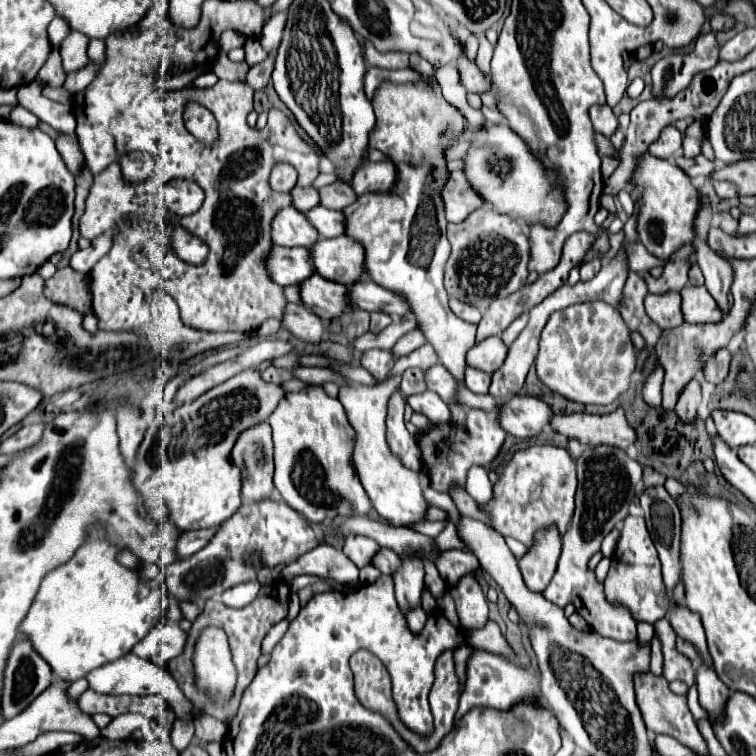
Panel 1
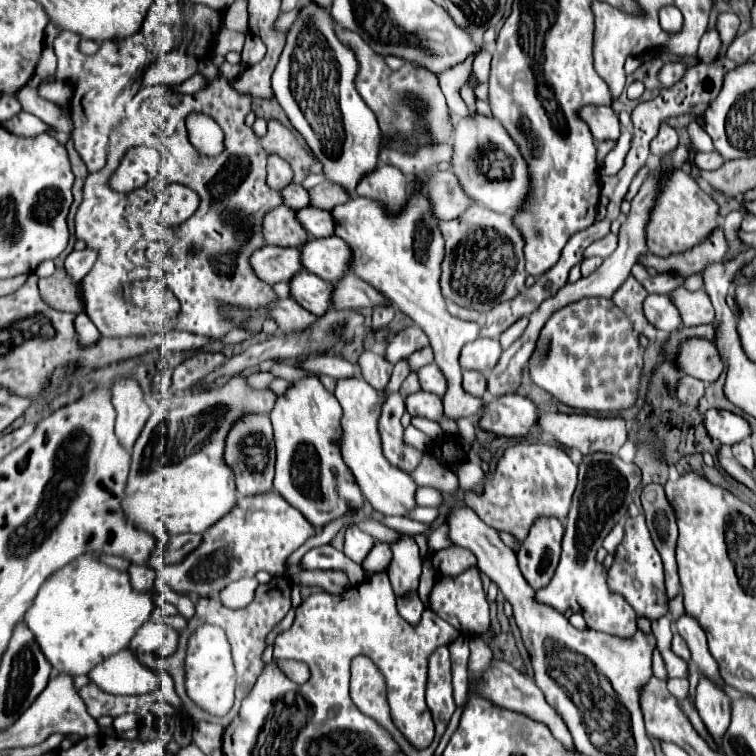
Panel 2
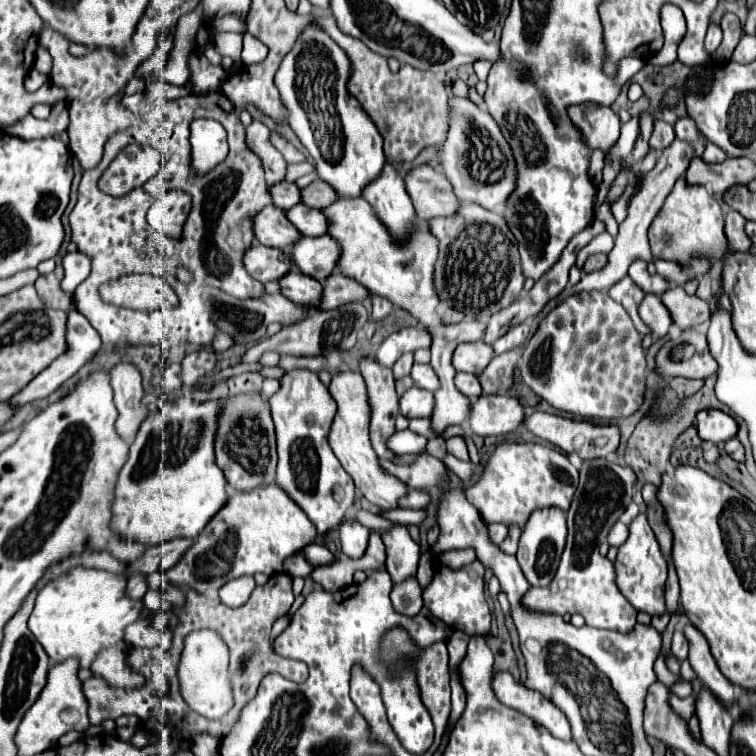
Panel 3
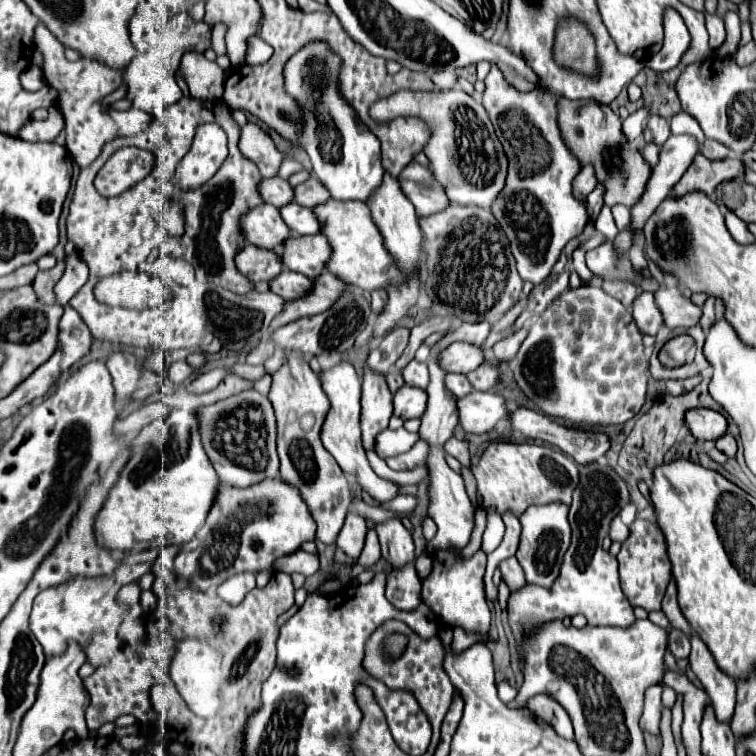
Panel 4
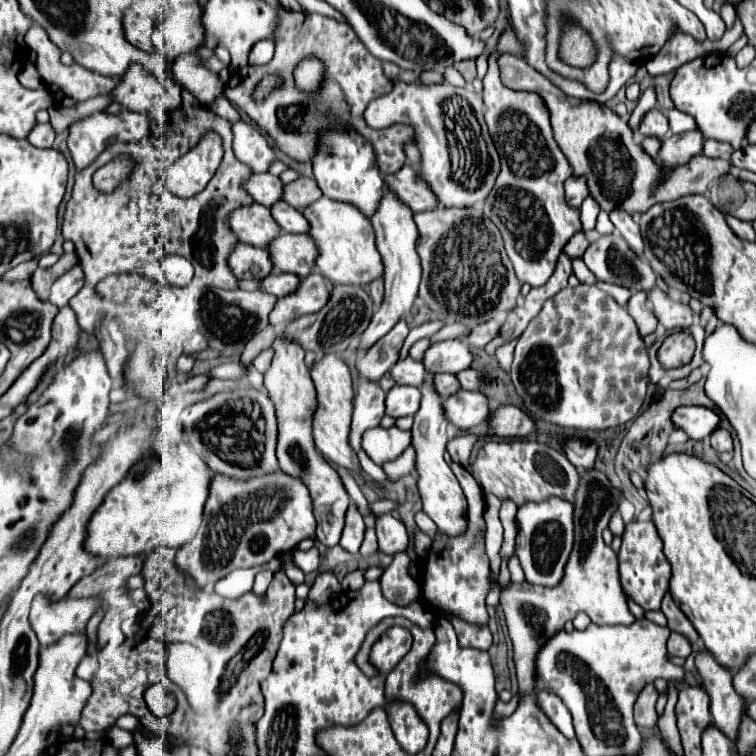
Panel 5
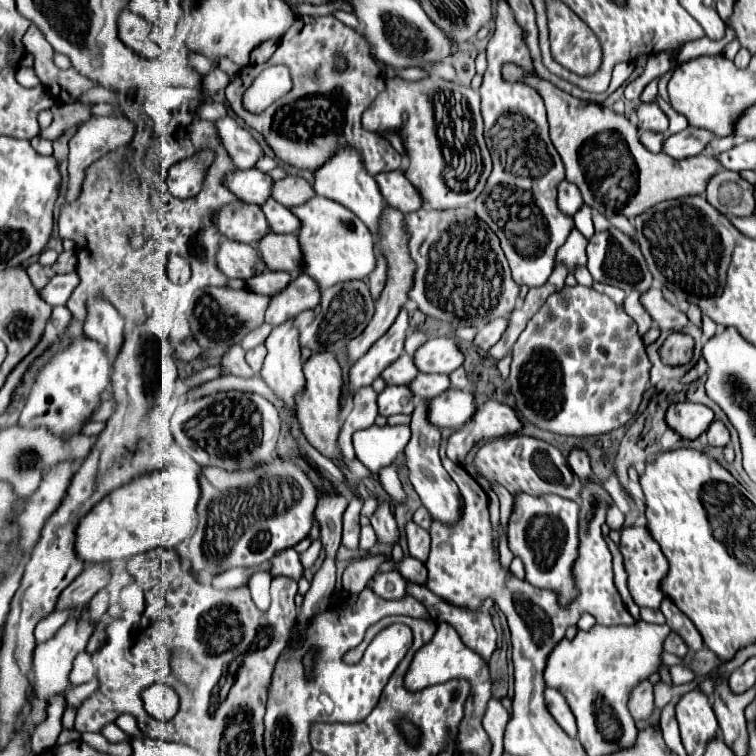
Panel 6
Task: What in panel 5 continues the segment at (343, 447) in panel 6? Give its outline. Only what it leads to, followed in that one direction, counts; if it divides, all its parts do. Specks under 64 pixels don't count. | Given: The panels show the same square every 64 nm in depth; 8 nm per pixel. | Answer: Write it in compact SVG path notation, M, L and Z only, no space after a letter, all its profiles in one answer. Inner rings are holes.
M360 382L354 396L354 412L348 434L348 442L354 452L360 452L362 432L380 424L384 416L384 398L386 392L378 386L378 382Z

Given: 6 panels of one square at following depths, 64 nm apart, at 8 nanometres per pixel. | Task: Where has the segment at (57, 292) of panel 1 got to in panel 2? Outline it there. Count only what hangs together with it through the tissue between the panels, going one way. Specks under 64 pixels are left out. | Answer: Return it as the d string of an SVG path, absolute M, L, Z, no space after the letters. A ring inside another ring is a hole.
M56 268L56 272L52 276L40 278L38 288L40 288L42 300L50 308L56 308L62 312L72 312L72 314L82 312L78 284L74 284L74 282L70 282L70 278L66 278L64 268Z

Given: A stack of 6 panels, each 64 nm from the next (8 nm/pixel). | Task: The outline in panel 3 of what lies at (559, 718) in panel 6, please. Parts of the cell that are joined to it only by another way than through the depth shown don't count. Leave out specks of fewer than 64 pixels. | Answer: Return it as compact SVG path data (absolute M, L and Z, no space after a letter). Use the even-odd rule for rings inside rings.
M500 672L492 680L492 688L500 702L506 706L530 716L538 724L546 726L556 738L572 740L570 724L566 714L548 698L538 694L536 690L526 690L524 684L516 682L510 672Z

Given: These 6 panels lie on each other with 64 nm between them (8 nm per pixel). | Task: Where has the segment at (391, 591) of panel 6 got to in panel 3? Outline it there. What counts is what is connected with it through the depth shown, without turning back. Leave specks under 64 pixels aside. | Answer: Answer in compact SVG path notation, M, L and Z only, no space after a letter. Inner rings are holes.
M406 578L400 584L392 584L390 600L396 612L402 612L406 616L418 614L422 608L422 588L416 578Z

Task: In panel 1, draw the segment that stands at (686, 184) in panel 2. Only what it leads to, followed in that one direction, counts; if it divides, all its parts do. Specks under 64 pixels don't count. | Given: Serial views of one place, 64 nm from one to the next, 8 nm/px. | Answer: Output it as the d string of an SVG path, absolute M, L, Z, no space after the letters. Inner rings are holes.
M646 154L636 168L636 176L632 178L632 184L640 188L638 196L638 234L640 242L656 254L658 258L670 258L676 250L680 250L684 244L692 244L694 240L694 220L698 216L702 194L692 186L690 176L680 170L672 160L660 160Z

